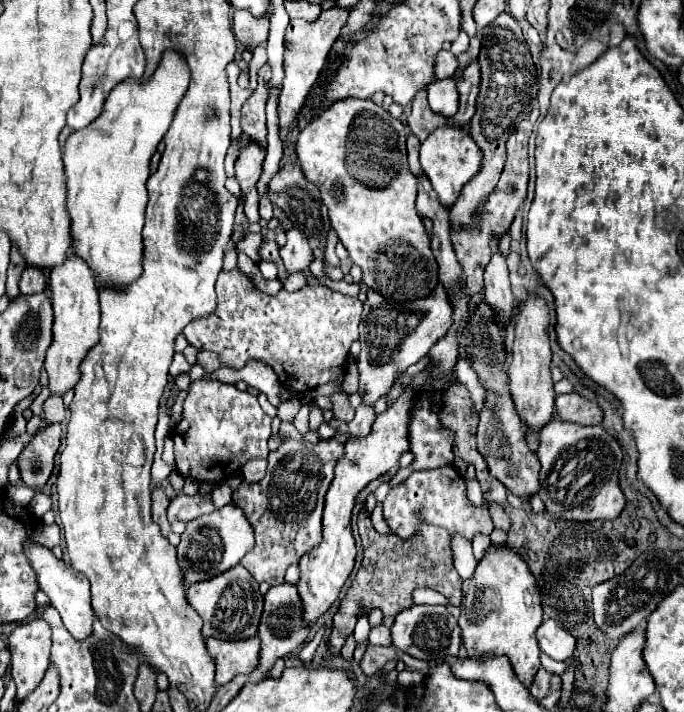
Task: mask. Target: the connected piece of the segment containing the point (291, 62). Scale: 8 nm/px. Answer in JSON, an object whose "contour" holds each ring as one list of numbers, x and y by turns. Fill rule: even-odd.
{"contour":[[333,7,329,11,323,11,319,15,317,21,309,23,305,19,291,19,287,31,285,31,285,77,283,77,283,85,281,85,281,93,277,97,277,117,279,117,279,139,281,143,285,143,289,127,293,123,293,119,297,117,299,109,305,103,305,97,311,89,311,85,317,81,325,59,335,43,335,39,339,37,341,29,345,27,349,19,349,9,341,9,341,7]]}

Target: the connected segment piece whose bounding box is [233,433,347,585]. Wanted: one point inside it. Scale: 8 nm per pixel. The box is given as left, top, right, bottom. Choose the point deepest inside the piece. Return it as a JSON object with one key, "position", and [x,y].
{"position":[284,508]}

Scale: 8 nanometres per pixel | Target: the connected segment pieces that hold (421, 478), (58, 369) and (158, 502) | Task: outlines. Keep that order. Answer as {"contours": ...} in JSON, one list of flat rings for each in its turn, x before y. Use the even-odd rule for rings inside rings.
{"contours":[[[455,467,431,469,423,473,411,473,403,483,395,485,383,501,383,517,393,531,393,535,401,539,415,537,419,525,439,525,449,533,461,533,471,539,477,531,491,533,493,521,487,511,487,503,481,507,471,507,465,497,465,481]],[[71,251,67,253,67,259,63,265,51,269,49,291,53,291,51,301,53,301,55,321,53,321,53,343,47,349,45,369,49,375,51,393,63,395,67,389,73,389,81,379,79,365,87,355,87,351,97,341,101,313,99,313,99,299,97,299,97,285,95,285,93,271,83,259,79,259]],[[159,487,159,489,153,491,153,507,151,507,151,515,153,515,153,521,161,527,161,535,163,535,163,537,167,537,169,531,171,531,171,523,167,521,167,513,165,513,167,501,169,501,169,497,165,495,163,487]]]}

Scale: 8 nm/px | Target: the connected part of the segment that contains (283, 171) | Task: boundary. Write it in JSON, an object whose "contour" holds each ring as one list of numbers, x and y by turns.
{"contour":[[287,163,279,169,279,173,269,181,269,195,273,205,277,205,279,209,283,209,287,213,287,217,293,221,293,225,307,235,309,245,313,249,325,249,327,245,327,233,331,231,331,221,327,217,327,207,321,201,319,189,305,179,305,175,301,173,301,167,297,163]]}

